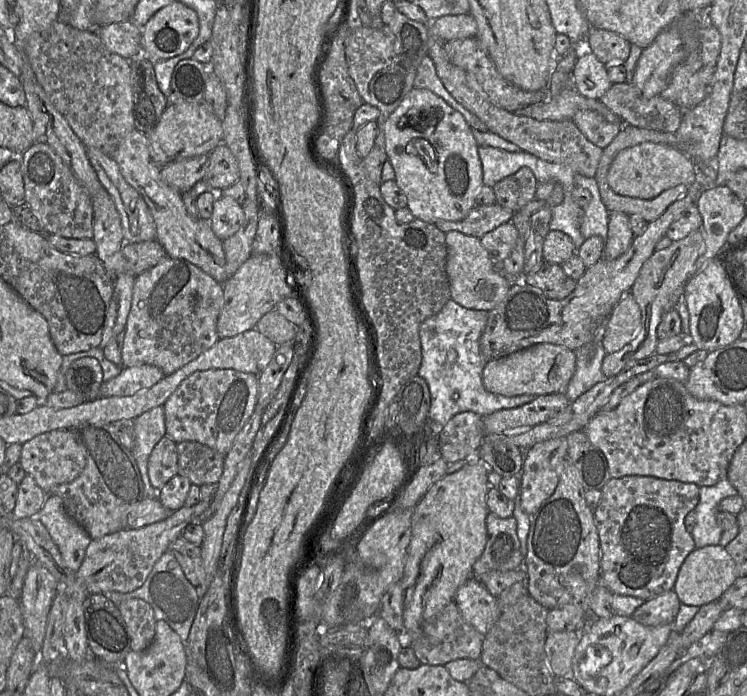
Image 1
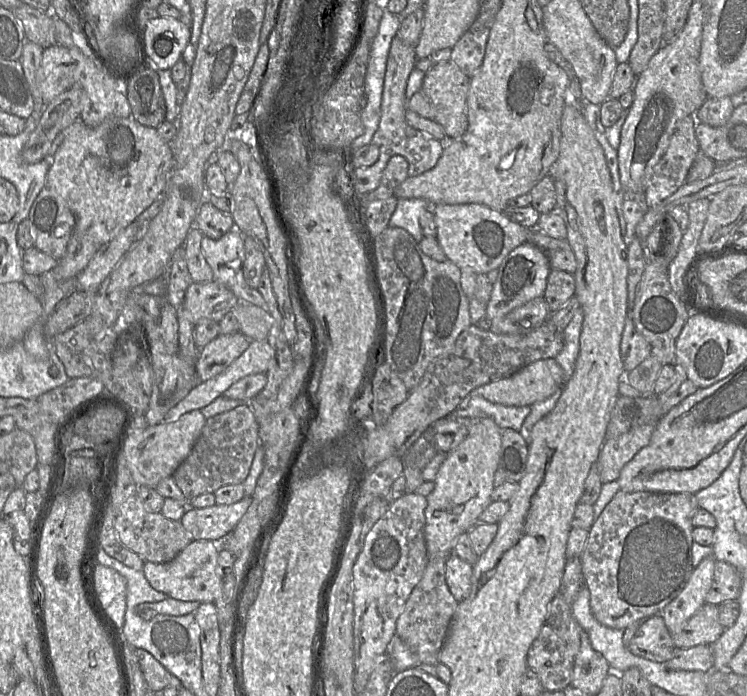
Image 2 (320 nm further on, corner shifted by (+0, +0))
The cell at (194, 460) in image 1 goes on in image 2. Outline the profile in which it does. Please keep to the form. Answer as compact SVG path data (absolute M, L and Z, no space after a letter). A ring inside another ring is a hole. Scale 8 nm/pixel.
M243 404L206 419L189 456L172 477L189 501L204 493L214 493L223 486L241 484L249 474L259 445L259 423L249 404Z

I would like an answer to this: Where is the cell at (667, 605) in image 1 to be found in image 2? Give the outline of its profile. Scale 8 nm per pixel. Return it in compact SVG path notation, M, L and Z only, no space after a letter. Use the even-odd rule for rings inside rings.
M661 614L641 621L629 649L633 655L654 662L664 663L672 657L676 648Z

